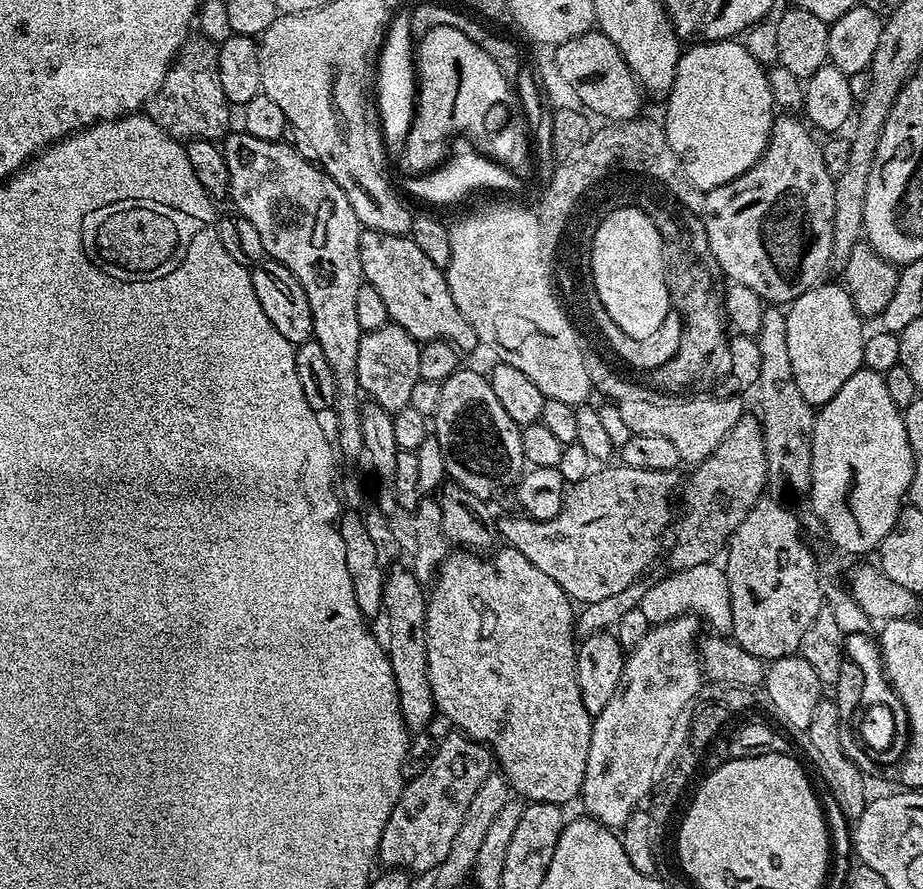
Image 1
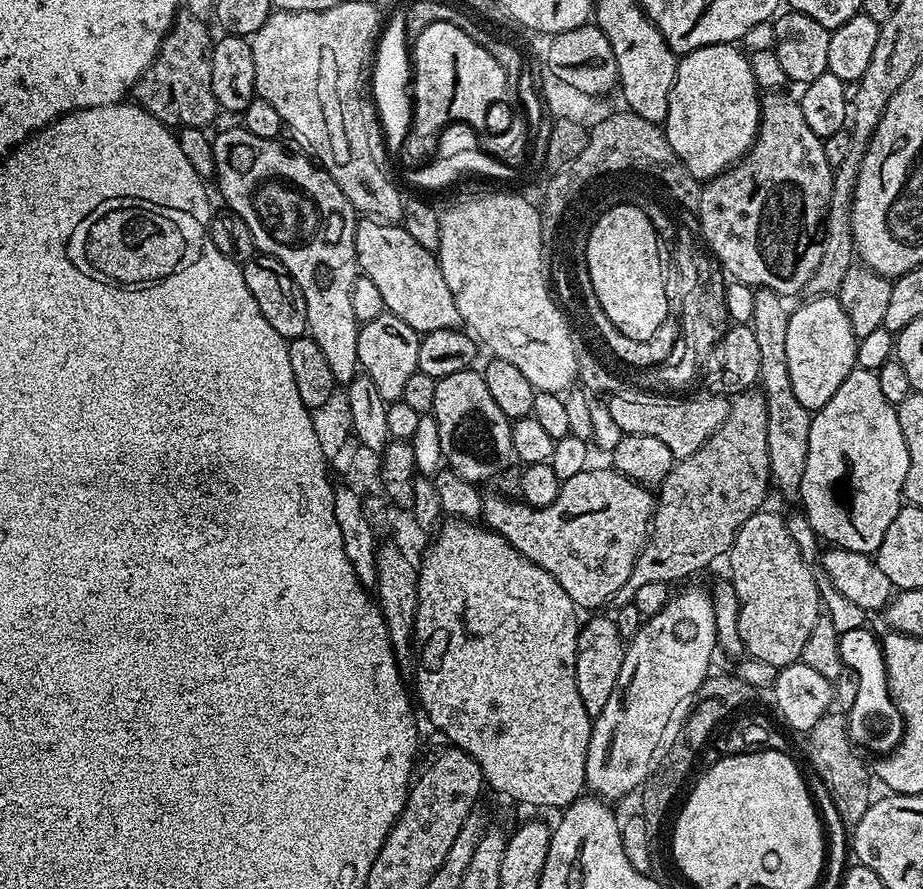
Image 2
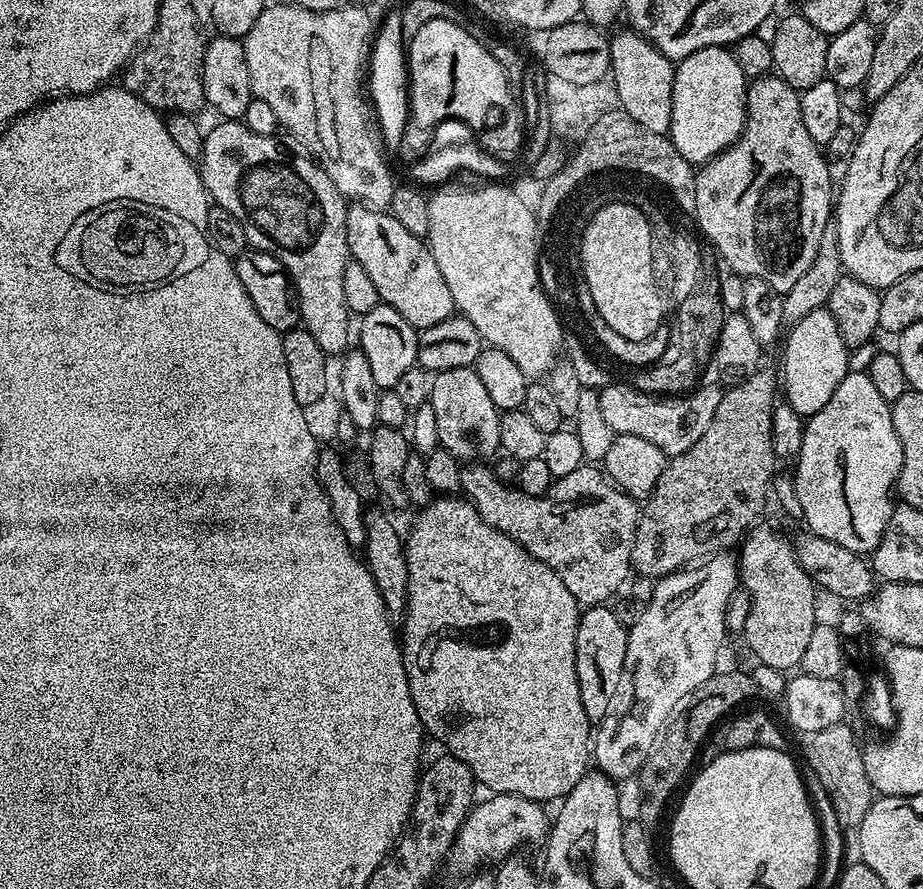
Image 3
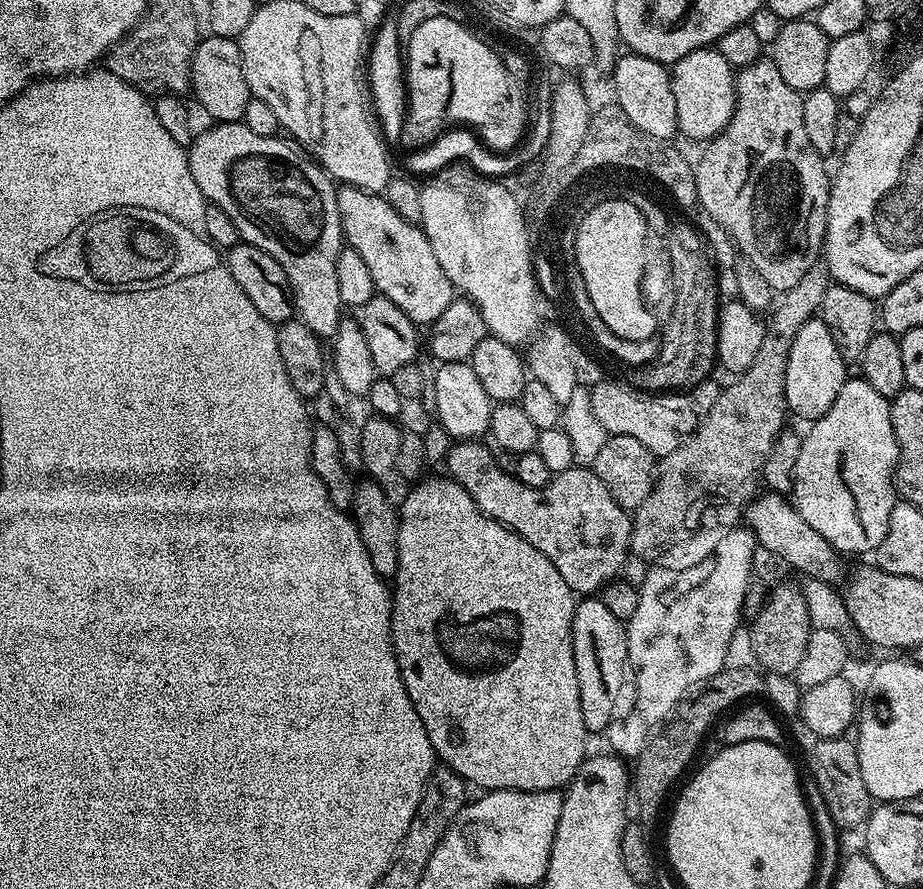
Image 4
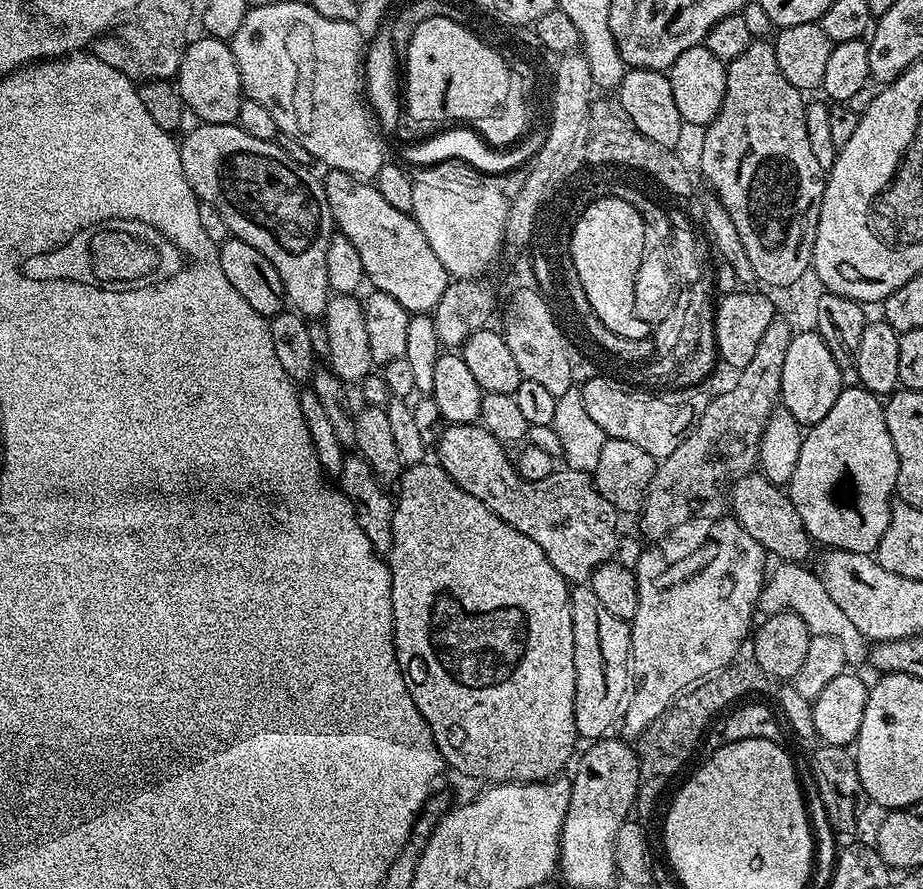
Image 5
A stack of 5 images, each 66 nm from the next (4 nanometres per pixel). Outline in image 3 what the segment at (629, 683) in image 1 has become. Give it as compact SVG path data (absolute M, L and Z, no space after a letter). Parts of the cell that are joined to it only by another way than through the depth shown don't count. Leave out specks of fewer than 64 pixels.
M716 554L699 566L659 577L653 586L653 596L639 609L635 622L628 628L624 666L630 670L636 701L620 721L613 718L599 721L590 748L595 767L611 780L623 782L639 773L674 706L717 671L716 659L728 632L728 603L738 589L738 560L735 555L728 555L732 554Z

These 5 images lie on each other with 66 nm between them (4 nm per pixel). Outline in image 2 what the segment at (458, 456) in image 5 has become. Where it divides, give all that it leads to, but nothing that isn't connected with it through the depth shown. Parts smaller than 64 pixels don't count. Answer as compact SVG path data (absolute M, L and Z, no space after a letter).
M592 466L574 474L574 478L563 481L558 498L554 498L554 502L545 508L531 508L519 498L507 500L504 496L485 495L482 520L493 532L506 538L514 550L530 558L530 562L542 566L542 570L546 570L546 574L550 574L554 582L558 582L558 586L570 594L577 609L600 610L604 603L607 605L611 601L618 586L630 578L630 570L634 570L634 562L648 538L653 511L653 493L643 484L635 484L611 466Z

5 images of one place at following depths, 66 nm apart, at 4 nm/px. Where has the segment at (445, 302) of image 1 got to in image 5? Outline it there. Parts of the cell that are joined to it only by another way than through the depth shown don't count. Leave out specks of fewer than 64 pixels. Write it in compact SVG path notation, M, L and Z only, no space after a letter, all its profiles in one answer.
M335 170L327 175L323 182L333 225L358 250L367 283L375 291L390 294L390 298L402 302L410 314L431 313L438 306L438 298L442 298L450 277L434 250L430 250L430 242L426 242L426 234L422 234L418 222L411 214L390 206L375 183Z

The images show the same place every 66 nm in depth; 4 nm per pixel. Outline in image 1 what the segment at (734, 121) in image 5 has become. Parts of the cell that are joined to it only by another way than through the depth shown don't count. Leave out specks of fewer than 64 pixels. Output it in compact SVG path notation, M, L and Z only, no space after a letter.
M780 114L772 121L772 133L766 150L746 174L703 193L704 234L716 264L733 284L750 286L772 306L788 306L806 290L825 279L828 263L833 263L834 178L822 162L822 144L815 140L813 129L803 119Z

